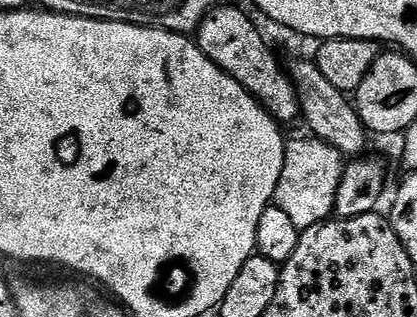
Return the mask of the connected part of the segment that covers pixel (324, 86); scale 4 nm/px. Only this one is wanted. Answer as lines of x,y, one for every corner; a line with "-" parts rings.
303,59
300,63
290,64
289,74
295,83
295,92
299,95
299,108
301,110
302,122
307,122
307,127
312,136
320,139
323,143
328,143
333,149
337,149
344,157
359,157
364,154
369,140
369,132
363,126
361,117
355,112
355,104
337,85
332,85
321,73
321,69
310,59

